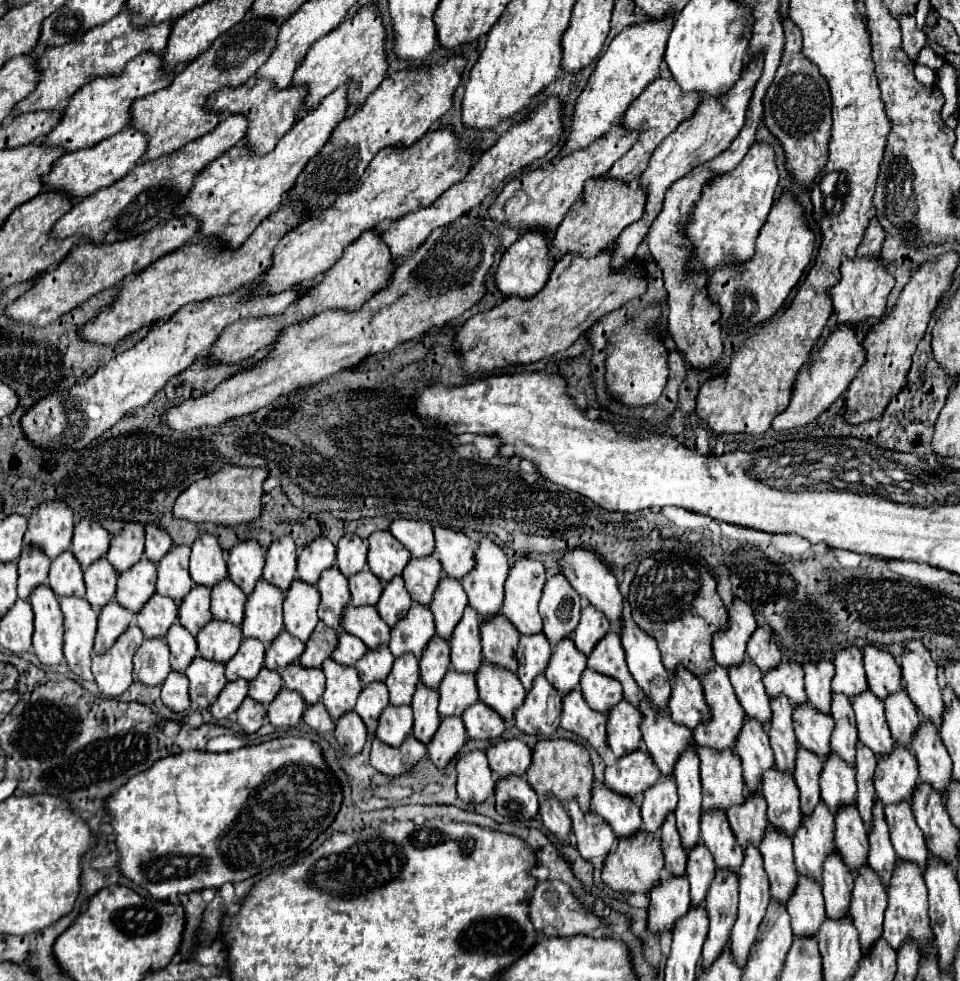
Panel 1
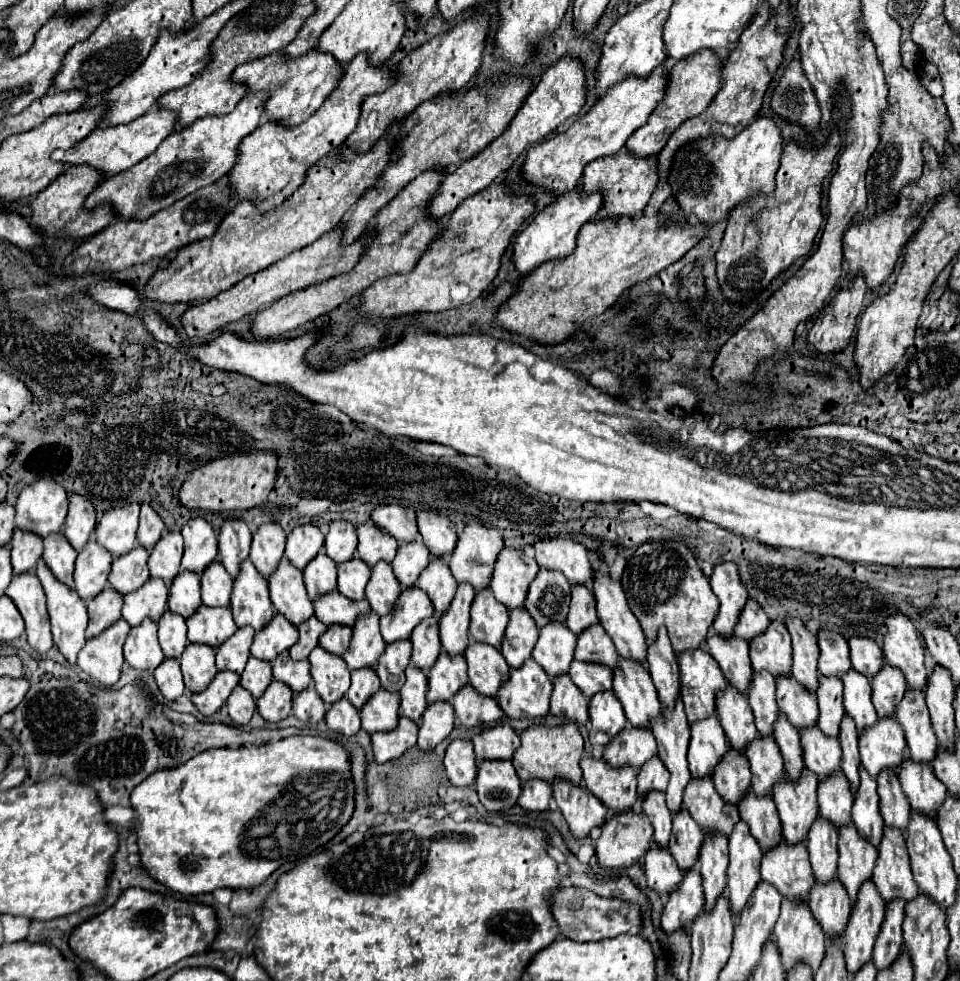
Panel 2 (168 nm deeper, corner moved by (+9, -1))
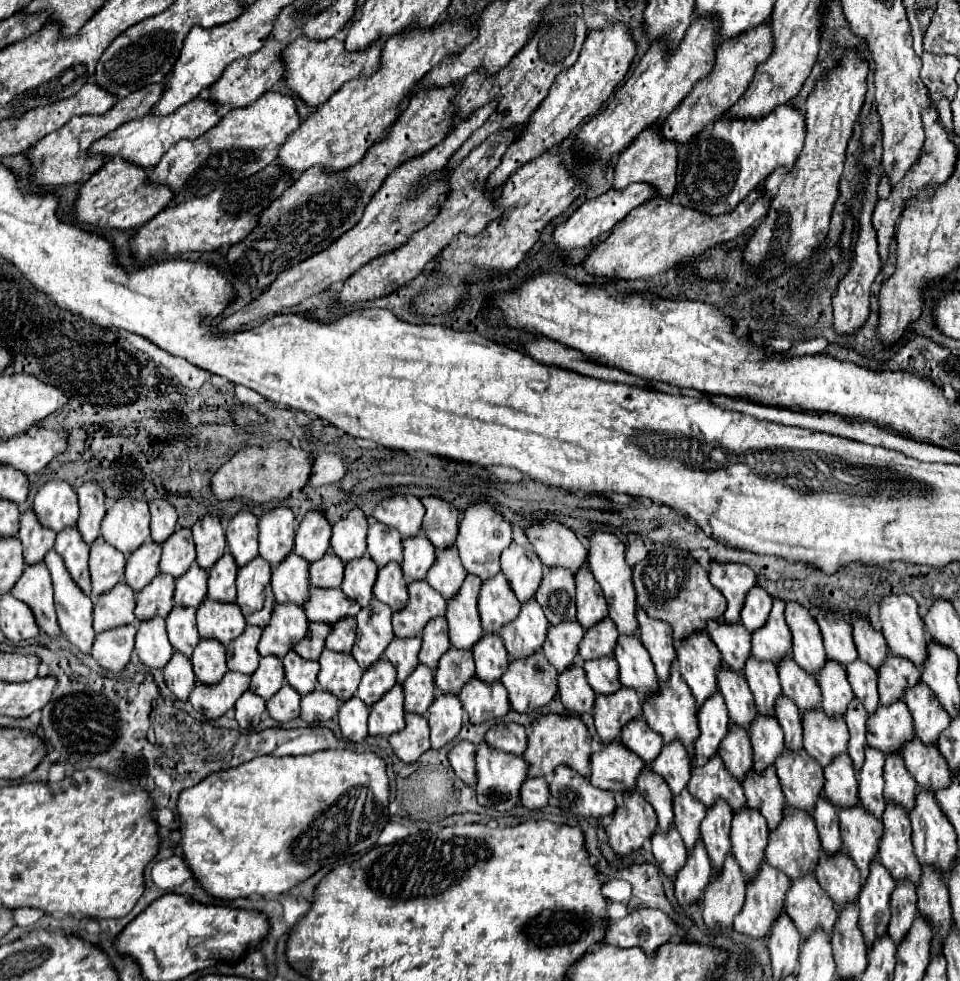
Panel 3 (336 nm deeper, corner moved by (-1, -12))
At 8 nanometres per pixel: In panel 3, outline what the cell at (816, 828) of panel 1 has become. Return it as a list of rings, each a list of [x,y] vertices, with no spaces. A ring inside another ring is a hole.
[[[784,749],[784,753],[774,761],[774,767],[780,777],[786,803],[794,805],[794,809],[810,811],[824,787],[824,775],[818,761],[814,761],[814,757],[804,749]]]

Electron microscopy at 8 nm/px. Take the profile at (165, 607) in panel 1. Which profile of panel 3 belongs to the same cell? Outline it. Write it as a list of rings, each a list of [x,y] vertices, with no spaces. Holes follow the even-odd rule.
[[[158,573],[140,593],[136,593],[136,619],[146,621],[156,615],[166,617],[174,607],[174,577]]]

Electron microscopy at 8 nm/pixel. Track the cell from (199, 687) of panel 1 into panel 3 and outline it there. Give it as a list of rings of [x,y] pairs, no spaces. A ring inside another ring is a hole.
[[[200,639],[192,655],[192,665],[194,665],[198,683],[212,685],[212,683],[222,681],[222,677],[228,671],[224,645],[214,639]]]

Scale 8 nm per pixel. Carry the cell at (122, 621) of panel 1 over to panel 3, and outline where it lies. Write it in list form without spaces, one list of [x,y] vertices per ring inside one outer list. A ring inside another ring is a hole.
[[[120,581],[108,593],[96,597],[94,605],[94,631],[102,633],[120,625],[134,623],[134,591]]]

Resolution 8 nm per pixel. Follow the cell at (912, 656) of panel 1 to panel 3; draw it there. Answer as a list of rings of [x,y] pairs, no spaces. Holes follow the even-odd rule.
[[[910,595],[884,597],[880,603],[880,623],[888,649],[898,657],[914,661],[920,669],[928,641],[916,601]]]

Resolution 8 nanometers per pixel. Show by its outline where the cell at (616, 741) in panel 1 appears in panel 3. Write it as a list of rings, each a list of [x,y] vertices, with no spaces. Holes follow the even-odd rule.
[[[620,687],[616,693],[598,695],[594,701],[594,725],[602,743],[610,743],[620,737],[622,727],[640,715],[642,701],[634,689]]]

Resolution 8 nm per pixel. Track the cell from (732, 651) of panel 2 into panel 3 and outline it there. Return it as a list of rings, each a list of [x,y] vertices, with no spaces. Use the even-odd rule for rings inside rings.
[[[708,621],[706,631],[710,639],[722,653],[722,661],[734,669],[742,671],[746,659],[750,657],[750,633],[742,623],[726,623],[726,621]]]

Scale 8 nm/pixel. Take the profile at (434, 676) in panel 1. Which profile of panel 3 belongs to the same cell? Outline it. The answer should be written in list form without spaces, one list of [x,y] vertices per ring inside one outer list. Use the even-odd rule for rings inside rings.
[[[436,617],[430,619],[426,623],[426,629],[422,631],[422,649],[418,653],[420,663],[428,665],[430,669],[436,669],[438,659],[442,657],[442,653],[450,649],[450,641],[448,641],[448,623],[444,617]]]

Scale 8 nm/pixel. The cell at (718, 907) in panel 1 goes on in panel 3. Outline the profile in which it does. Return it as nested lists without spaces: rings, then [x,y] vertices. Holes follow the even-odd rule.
[[[714,801],[712,807],[706,809],[706,817],[700,825],[700,835],[710,855],[714,871],[722,867],[722,861],[730,853],[730,823],[732,823],[732,809],[726,801]]]

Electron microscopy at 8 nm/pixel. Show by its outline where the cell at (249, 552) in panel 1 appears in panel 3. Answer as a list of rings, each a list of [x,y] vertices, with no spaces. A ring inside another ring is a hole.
[[[238,511],[226,527],[228,549],[236,559],[236,565],[242,567],[254,557],[258,557],[258,519],[252,511]]]

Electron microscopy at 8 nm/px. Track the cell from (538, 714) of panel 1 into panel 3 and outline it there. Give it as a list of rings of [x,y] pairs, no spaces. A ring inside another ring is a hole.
[[[538,649],[522,661],[510,661],[500,681],[508,689],[512,709],[528,713],[552,701],[558,689],[556,677],[558,671],[546,661],[542,649]]]

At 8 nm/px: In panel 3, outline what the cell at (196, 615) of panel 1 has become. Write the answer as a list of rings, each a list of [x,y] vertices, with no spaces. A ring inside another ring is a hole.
[[[194,563],[182,577],[176,579],[176,591],[174,591],[176,605],[198,607],[206,599],[206,581],[208,573]]]

